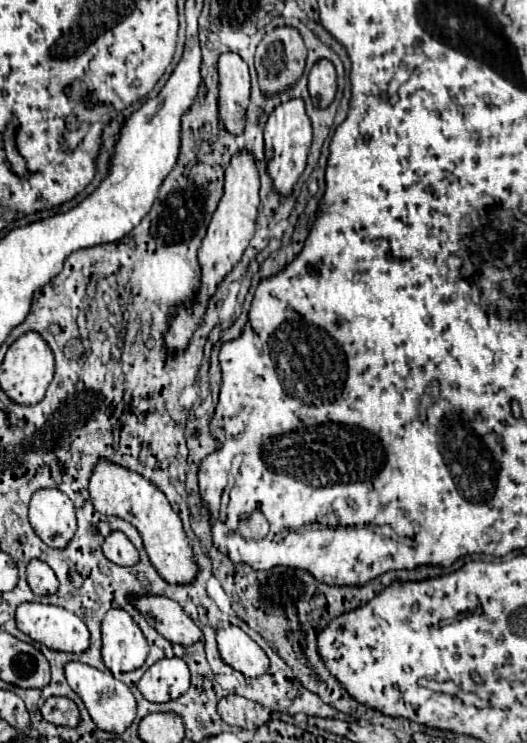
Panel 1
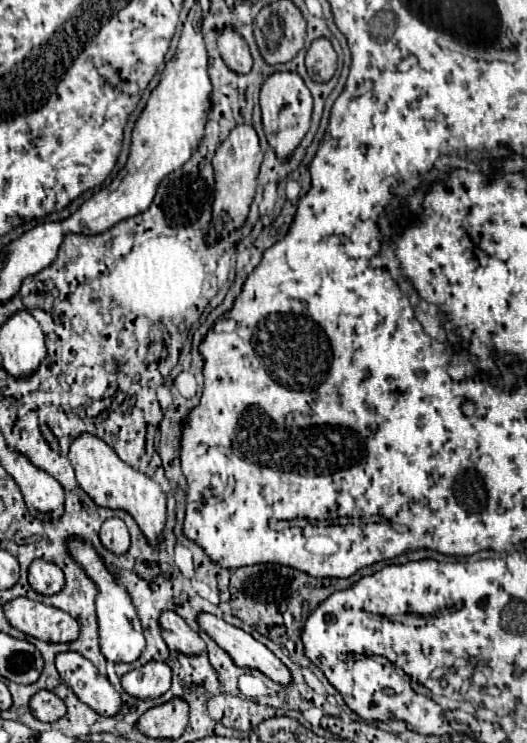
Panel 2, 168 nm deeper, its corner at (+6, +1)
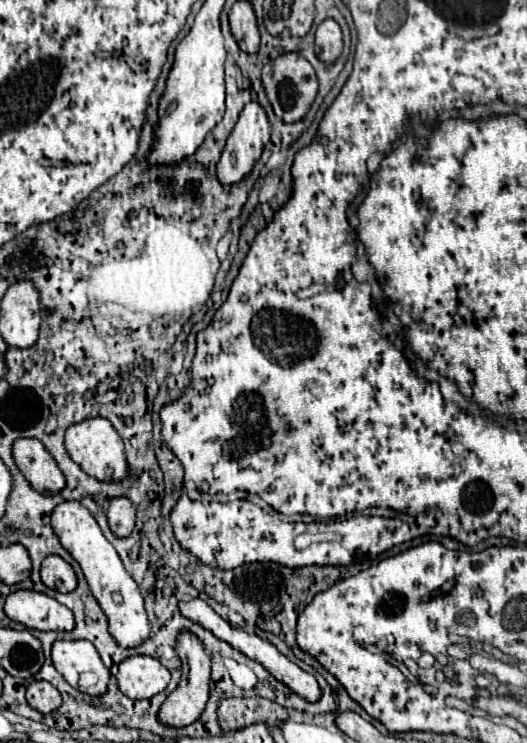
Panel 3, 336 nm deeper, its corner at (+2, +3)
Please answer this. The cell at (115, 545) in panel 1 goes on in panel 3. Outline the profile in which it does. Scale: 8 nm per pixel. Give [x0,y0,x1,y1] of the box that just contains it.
[107,496,135,538]

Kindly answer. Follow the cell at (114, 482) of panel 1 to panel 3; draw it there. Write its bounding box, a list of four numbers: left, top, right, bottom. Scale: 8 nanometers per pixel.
[65,416,129,482]

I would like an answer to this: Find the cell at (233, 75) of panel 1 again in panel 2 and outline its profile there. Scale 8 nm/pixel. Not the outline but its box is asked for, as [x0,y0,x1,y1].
[217,28,253,74]

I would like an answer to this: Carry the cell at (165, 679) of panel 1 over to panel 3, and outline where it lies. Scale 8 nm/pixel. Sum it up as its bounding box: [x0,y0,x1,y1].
[119,654,169,698]

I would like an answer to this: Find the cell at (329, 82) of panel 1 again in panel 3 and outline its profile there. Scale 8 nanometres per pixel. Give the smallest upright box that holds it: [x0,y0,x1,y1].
[315,18,343,62]

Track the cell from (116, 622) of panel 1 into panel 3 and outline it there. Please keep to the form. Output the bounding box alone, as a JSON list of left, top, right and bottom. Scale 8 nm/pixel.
[51,500,149,648]

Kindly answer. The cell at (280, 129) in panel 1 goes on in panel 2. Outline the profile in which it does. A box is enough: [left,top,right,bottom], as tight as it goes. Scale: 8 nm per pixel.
[261,72,313,162]

